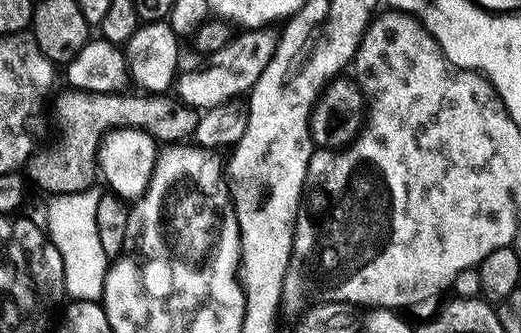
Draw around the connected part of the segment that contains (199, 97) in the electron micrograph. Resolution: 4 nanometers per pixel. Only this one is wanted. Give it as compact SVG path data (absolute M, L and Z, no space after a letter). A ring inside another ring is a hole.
M273 28L248 29L239 32L239 37L231 36L224 47L205 58L203 69L191 73L179 72L176 77L176 97L184 105L196 110L217 110L231 104L233 97L249 94L251 87L264 75L264 67L272 59L278 46L279 34ZM178 89L178 93L177 93Z

